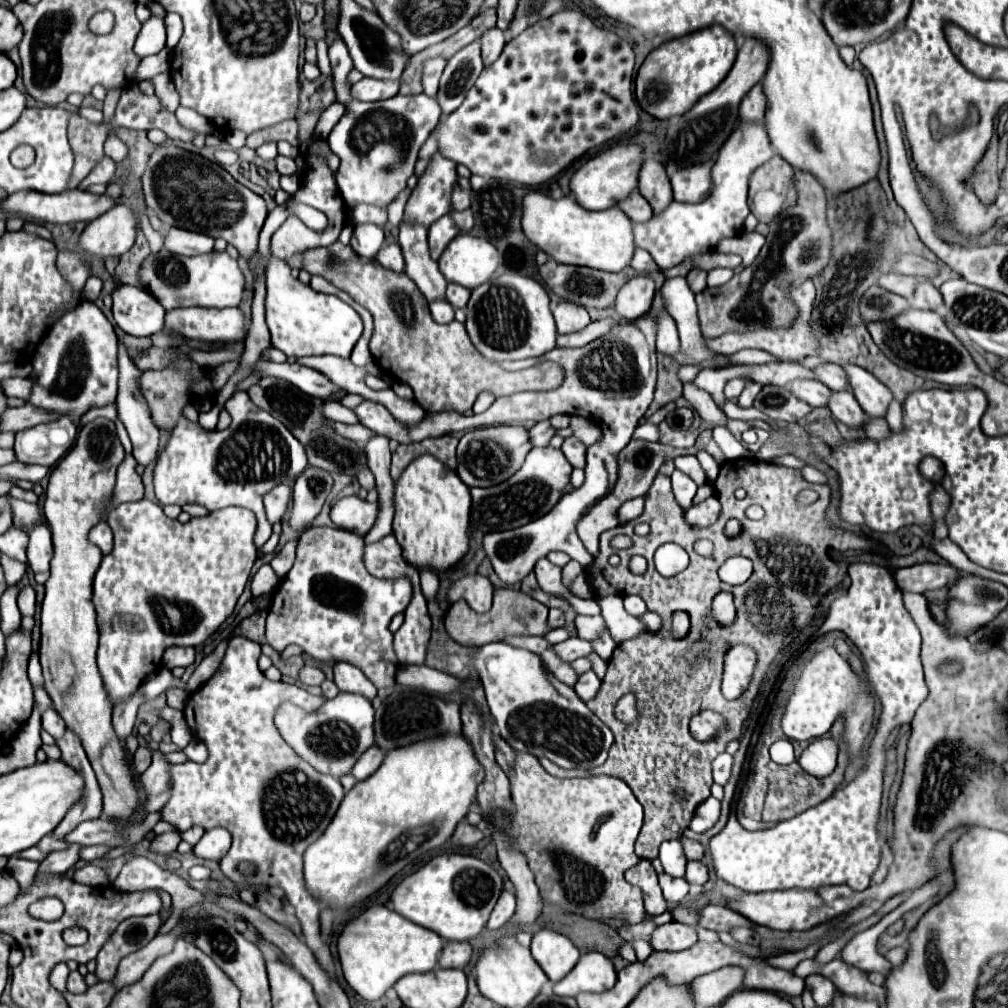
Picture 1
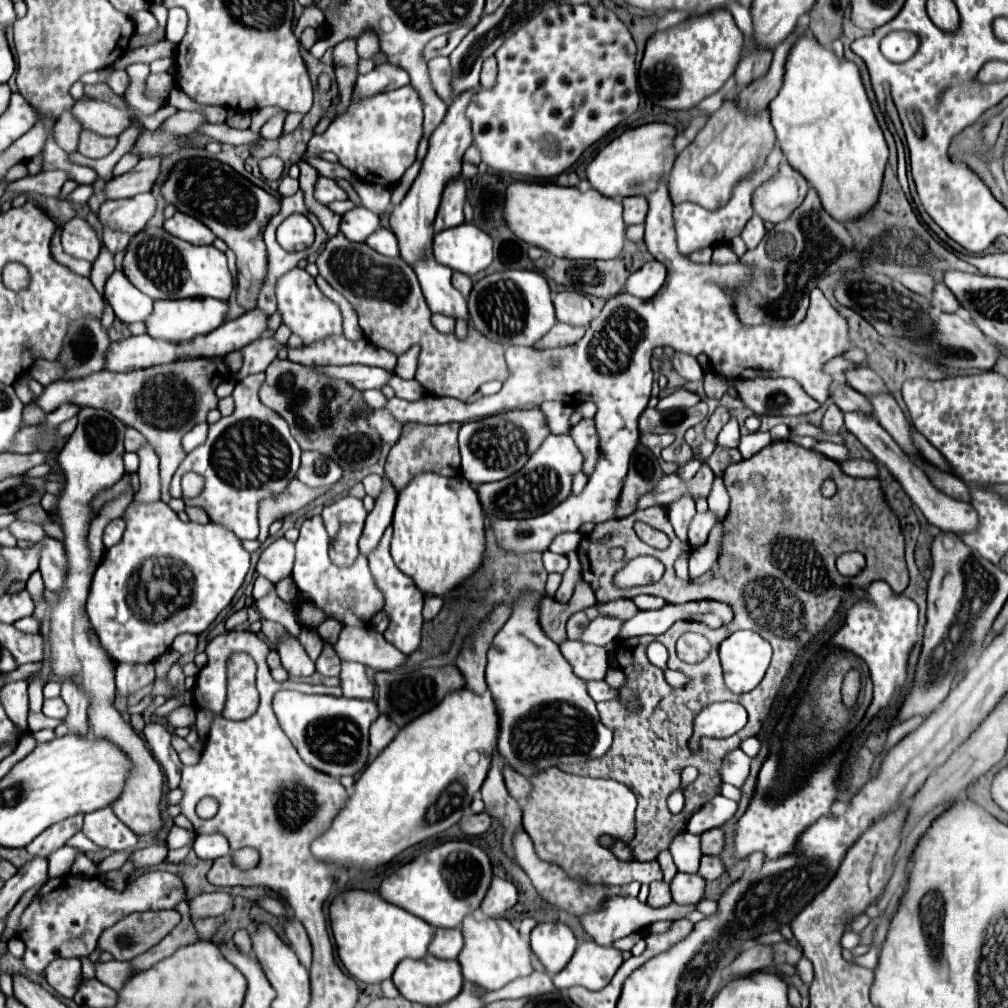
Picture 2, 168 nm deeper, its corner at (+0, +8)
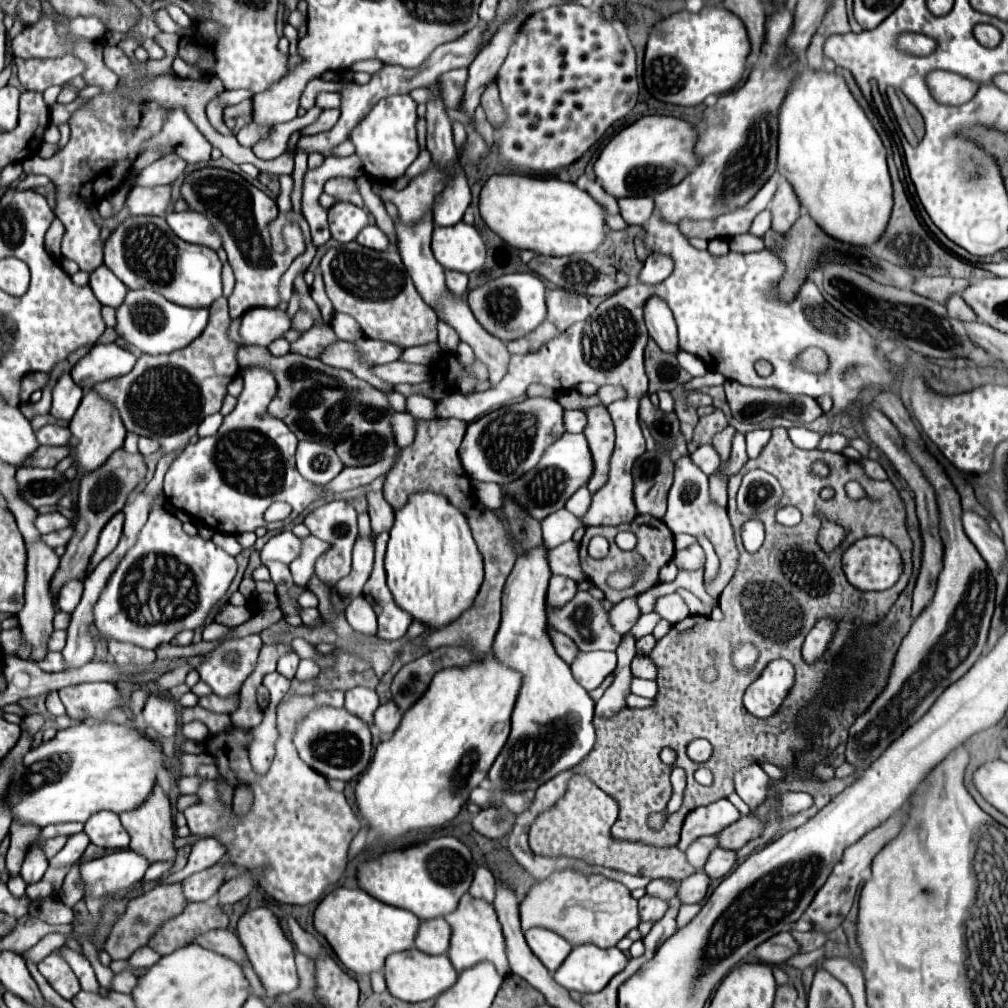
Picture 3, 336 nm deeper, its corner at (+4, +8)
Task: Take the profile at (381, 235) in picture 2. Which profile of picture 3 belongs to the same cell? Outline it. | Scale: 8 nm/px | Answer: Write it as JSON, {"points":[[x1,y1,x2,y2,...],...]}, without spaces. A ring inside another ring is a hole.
{"points":[[365,226,365,228,357,234,355,242,359,242,359,244,365,246,365,248,373,248,373,250,387,250,387,248,389,248,387,236,385,236,377,226]]}

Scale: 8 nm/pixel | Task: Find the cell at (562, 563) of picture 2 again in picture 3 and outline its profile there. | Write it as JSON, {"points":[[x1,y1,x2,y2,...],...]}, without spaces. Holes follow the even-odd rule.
{"points":[[574,540,563,542,557,548,549,550,549,566,553,574,564,575,575,582,586,579,579,560,579,544]]}

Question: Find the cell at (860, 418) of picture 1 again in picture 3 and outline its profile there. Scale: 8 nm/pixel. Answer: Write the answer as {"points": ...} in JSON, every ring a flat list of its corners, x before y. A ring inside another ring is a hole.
{"points":[[963,512,963,528,969,540,975,544,979,554,983,556,985,564,993,574,1001,572,1005,564,1005,544,1001,538,997,538,989,524,975,512]]}

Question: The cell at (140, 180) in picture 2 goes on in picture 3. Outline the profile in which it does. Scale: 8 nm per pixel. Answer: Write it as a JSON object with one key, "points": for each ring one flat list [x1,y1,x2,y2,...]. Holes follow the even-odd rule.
{"points":[[169,154,157,162,153,162,151,166,147,166,139,178,137,178,137,186,159,186,159,184,171,184,175,182,187,168,187,162,177,156,177,154]]}

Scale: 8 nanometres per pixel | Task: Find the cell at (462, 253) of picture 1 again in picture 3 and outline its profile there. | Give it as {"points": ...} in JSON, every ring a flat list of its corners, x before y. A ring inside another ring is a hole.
{"points":[[465,222,455,226,435,226,431,248,437,262,447,270,469,274,479,270,485,262,485,244,479,232]]}

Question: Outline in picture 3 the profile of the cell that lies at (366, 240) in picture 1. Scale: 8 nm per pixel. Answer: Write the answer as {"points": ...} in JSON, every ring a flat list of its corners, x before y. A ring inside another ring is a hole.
{"points":[[335,202,327,210,329,230,333,240,337,242,351,242,355,236,367,226,367,212,351,202]]}

